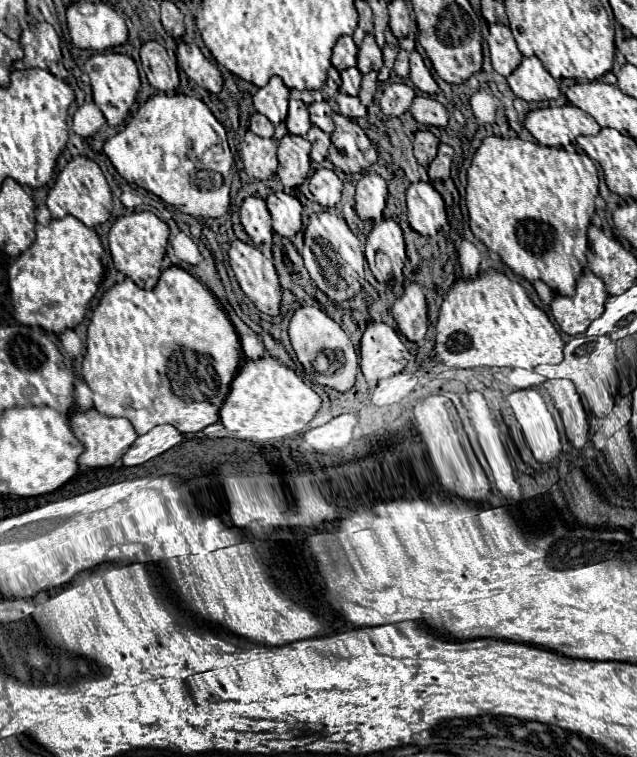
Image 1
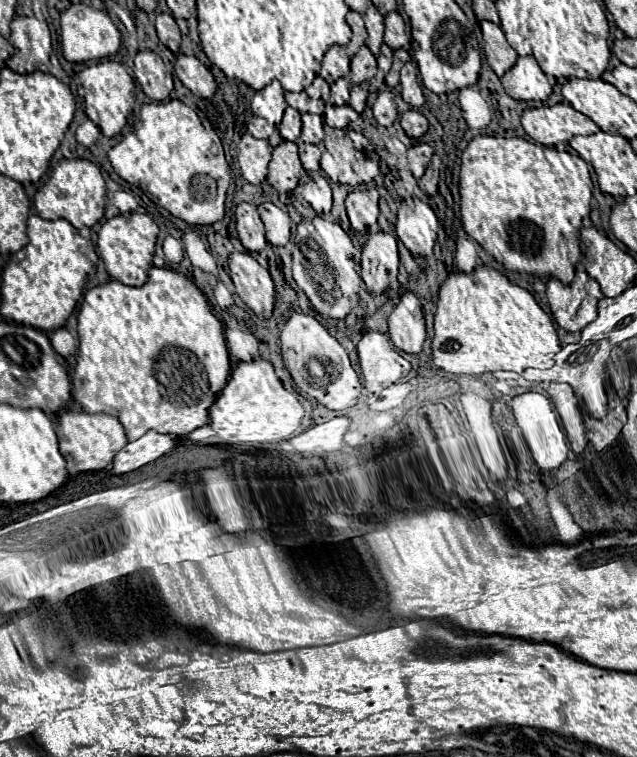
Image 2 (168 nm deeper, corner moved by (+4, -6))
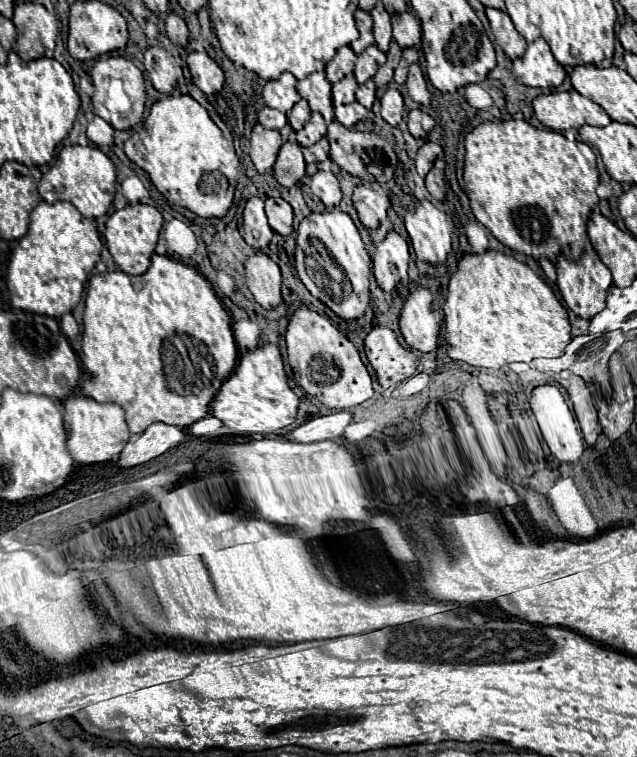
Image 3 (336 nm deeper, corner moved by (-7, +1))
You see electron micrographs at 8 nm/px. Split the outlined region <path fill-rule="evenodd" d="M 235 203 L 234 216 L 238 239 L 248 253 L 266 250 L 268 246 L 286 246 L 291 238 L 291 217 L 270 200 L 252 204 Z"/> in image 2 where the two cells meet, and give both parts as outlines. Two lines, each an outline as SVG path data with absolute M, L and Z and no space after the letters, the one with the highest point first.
M270 200L260 202L259 216L265 224L265 236L270 246L286 246L291 238L291 217Z
M247 200L244 203L235 203L234 216L237 225L238 239L248 253L261 252L268 248L267 236L265 236L265 224L261 220L258 206Z

